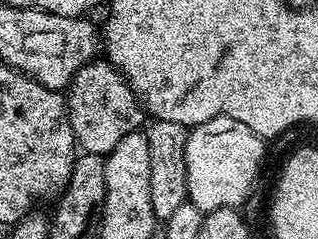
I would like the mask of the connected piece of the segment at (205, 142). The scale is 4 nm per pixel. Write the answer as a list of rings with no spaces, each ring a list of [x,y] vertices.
[[[217,117],[208,119],[208,123],[193,126],[186,134],[186,195],[188,200],[196,207],[200,207],[203,214],[211,213],[217,209],[233,209],[242,207],[254,180],[258,177],[258,168],[262,165],[263,138],[252,131],[244,123],[231,117]]]

